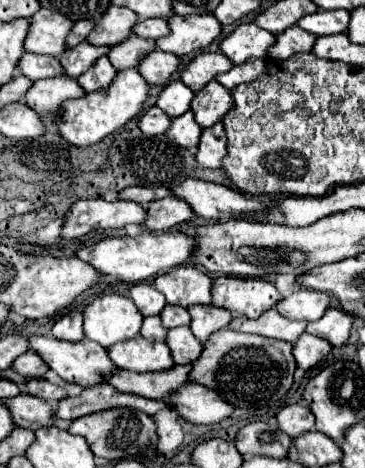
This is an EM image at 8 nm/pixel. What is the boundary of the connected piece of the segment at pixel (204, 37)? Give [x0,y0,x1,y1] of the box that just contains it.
[156,16,222,56]

